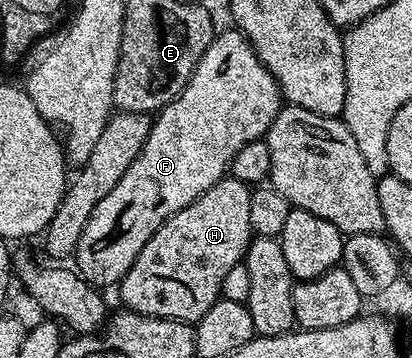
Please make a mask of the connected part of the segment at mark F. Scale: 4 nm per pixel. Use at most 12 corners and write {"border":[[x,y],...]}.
{"border":[[237,28],[96,204],[73,261],[121,283],[180,208],[265,139],[282,89]]}

